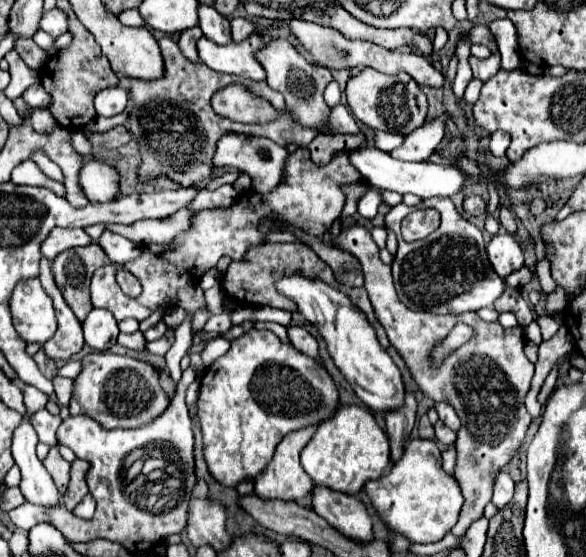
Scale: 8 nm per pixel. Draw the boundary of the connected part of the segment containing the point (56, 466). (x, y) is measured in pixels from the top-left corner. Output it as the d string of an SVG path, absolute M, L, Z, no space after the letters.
M54 446L54 448L50 448L48 458L44 460L44 466L46 466L48 474L52 476L58 492L64 494L66 488L68 488L68 480L70 480L70 462L66 462L66 460L60 456L58 448Z

